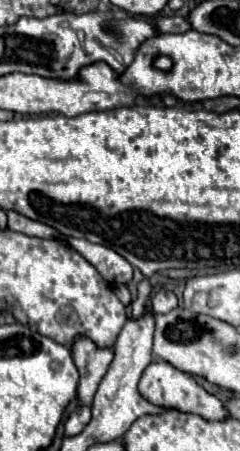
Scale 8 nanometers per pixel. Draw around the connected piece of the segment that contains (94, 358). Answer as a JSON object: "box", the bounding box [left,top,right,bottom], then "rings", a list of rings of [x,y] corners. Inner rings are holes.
{"box":[72,337,114,405],"rings":[[[76,337],[76,341],[72,343],[72,357],[80,371],[78,401],[90,405],[104,373],[108,371],[108,365],[112,363],[114,347],[100,349],[92,339]]]}

